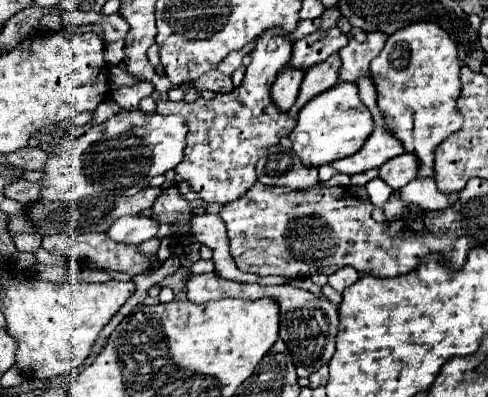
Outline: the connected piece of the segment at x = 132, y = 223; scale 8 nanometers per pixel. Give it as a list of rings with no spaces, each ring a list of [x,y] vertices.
[[[133,215],[133,217],[121,217],[117,219],[111,229],[107,231],[107,235],[113,241],[119,243],[143,243],[151,237],[157,235],[159,225],[155,221],[151,221],[151,217],[143,217],[143,215]]]

